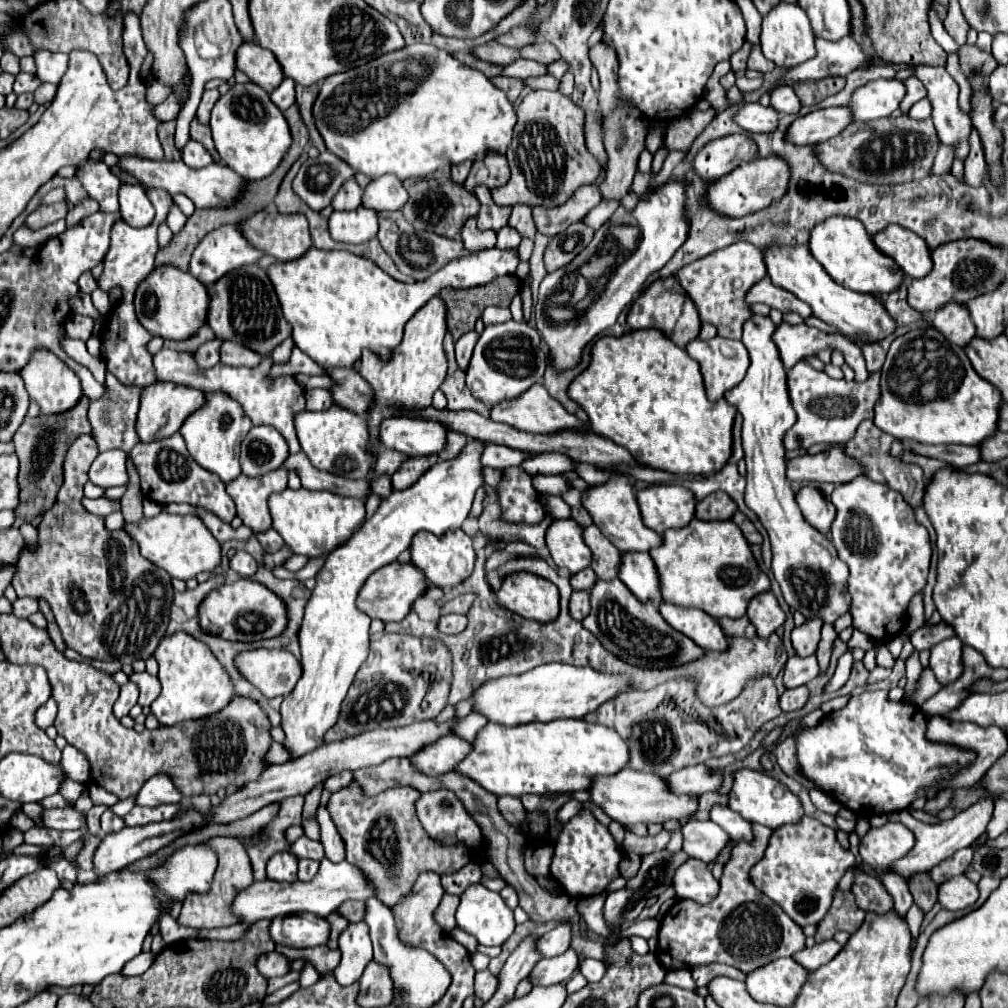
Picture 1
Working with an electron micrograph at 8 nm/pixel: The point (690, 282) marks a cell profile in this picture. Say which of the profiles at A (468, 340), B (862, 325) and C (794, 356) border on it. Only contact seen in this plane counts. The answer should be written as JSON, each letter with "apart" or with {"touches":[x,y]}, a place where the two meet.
{"A":"apart","B":{"touches":[764,262]},"C":"apart"}

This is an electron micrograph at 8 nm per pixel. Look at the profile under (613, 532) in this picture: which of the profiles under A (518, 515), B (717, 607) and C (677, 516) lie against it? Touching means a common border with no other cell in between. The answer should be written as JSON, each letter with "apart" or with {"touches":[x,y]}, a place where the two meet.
{"A":"apart","B":{"touches":[657,546]},"C":{"touches":[641,517]}}

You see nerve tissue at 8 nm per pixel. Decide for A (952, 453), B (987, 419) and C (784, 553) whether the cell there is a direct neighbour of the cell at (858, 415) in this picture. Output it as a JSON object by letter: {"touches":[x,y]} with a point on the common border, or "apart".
{"A":"apart","B":{"touches":[879,395]},"C":{"touches":[793,410]}}

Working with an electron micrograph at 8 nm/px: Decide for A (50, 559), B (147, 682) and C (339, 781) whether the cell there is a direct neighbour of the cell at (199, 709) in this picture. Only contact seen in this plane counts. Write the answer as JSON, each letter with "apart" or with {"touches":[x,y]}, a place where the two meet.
{"A":{"touches":[157,644]},"B":{"touches":[160,692]},"C":"apart"}

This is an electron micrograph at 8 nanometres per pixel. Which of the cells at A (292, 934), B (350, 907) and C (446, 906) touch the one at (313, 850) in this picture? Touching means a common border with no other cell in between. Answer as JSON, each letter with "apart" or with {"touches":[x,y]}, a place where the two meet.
{"A":"apart","B":"apart","C":"apart"}

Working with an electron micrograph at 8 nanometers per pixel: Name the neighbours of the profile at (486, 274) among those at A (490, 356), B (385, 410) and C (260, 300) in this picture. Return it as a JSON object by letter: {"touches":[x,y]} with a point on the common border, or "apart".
{"A":"apart","B":{"touches":[402,333]},"C":{"touches":[279,303]}}

